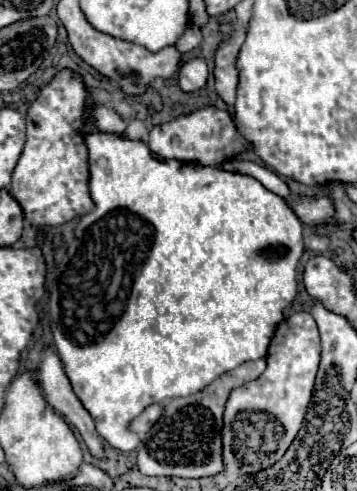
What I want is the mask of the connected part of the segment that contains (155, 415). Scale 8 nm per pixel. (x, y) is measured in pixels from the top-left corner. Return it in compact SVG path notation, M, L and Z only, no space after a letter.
M152 404L152 406L148 406L148 408L130 424L130 430L136 432L136 434L146 434L146 432L158 422L158 418L162 416L162 412L164 412L164 406L162 406L162 404Z

